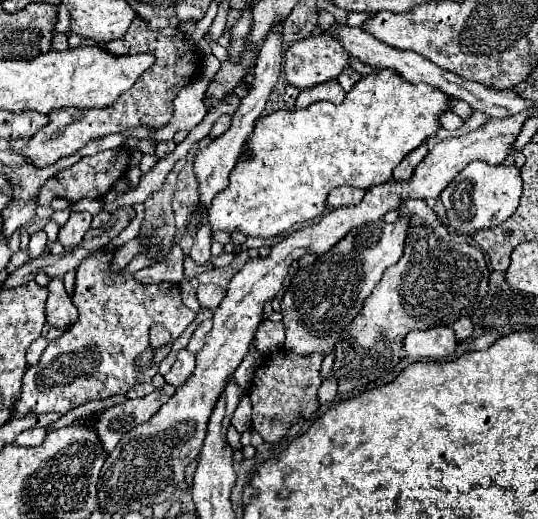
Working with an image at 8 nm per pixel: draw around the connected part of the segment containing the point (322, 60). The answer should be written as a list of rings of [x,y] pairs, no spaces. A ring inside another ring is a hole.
[[[325,33],[321,35],[311,35],[305,37],[301,41],[295,41],[287,51],[285,51],[285,77],[287,83],[297,87],[297,89],[309,89],[315,87],[319,83],[337,79],[339,73],[349,65],[349,53],[345,53],[345,49],[341,49],[341,45],[337,41],[333,41],[333,37],[325,37]]]

